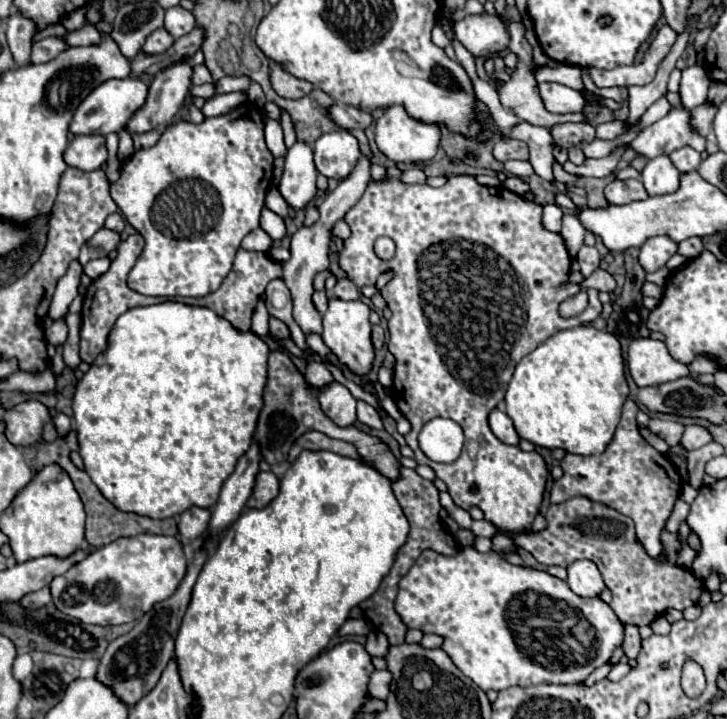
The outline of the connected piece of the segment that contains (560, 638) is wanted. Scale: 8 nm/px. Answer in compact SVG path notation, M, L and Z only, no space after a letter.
M462 547L456 557L444 557L426 549L400 581L396 611L410 629L442 635L442 649L482 691L502 691L512 685L584 683L624 641L624 625L600 597L578 597L568 583L558 577L512 565L492 551L478 553L474 547Z

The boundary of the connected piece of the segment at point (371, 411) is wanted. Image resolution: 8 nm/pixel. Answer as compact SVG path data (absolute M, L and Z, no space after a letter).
M358 401L358 421L368 425L370 429L384 429L378 411L372 405L364 403L364 401Z

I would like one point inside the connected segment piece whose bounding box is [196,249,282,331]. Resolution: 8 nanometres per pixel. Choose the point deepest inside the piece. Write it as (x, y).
(252, 271)

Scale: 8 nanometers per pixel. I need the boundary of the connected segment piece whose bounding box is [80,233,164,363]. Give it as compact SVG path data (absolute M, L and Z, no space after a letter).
M130 235L128 239L124 239L118 247L118 257L112 261L110 269L100 275L98 279L92 281L92 285L88 287L86 291L86 297L84 297L84 307L82 307L82 329L80 329L80 359L84 363L92 363L104 349L106 349L106 341L108 341L108 333L114 325L114 321L128 309L134 309L134 307L140 307L140 305L154 305L154 303L160 303L164 299L160 297L146 297L146 295L140 295L136 291L132 291L128 285L126 285L126 277L130 273L130 269L134 267L138 255L142 253L144 249L144 237L142 235Z

